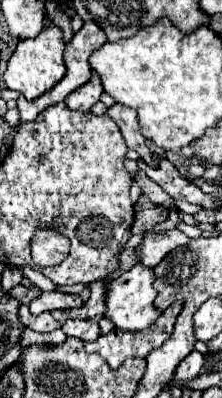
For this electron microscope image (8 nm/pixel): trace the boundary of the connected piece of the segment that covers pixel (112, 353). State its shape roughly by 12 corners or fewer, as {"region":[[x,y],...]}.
{"region":[[173,302],[155,324],[139,332],[85,342],[117,370],[127,358],[145,358],[169,338],[181,308]]}

